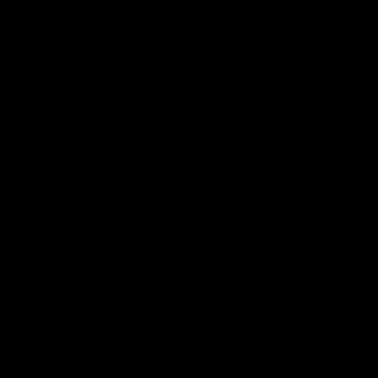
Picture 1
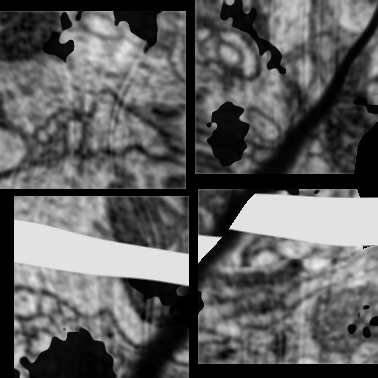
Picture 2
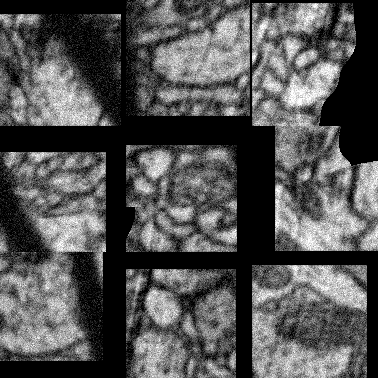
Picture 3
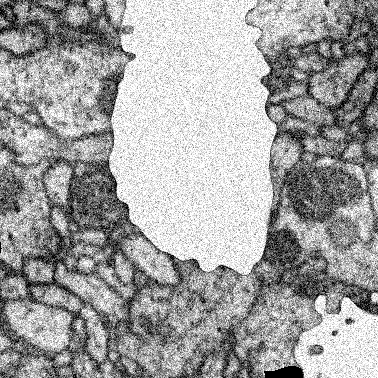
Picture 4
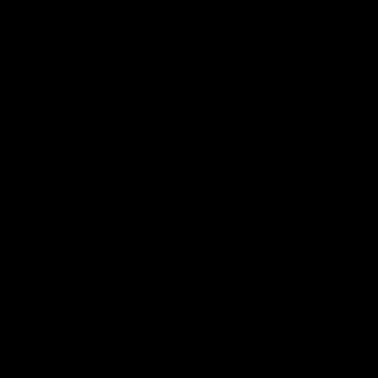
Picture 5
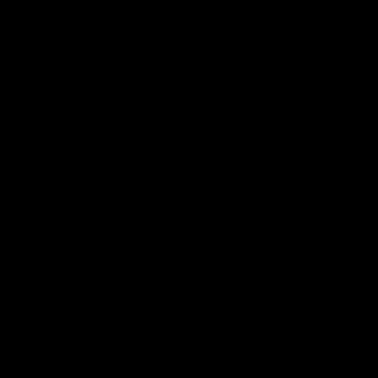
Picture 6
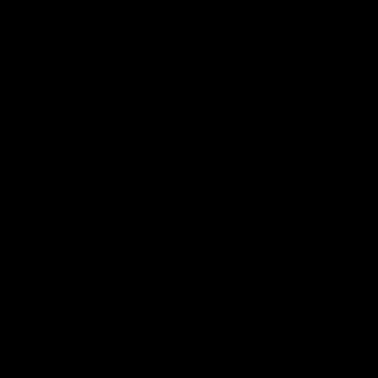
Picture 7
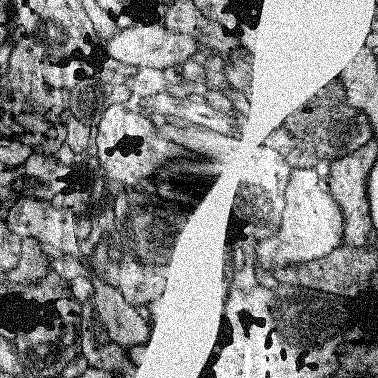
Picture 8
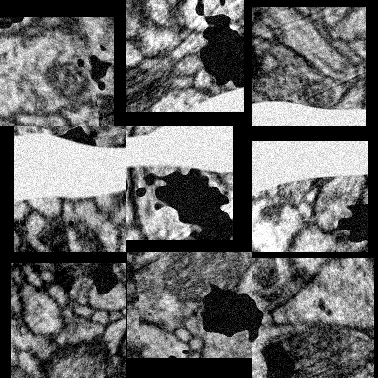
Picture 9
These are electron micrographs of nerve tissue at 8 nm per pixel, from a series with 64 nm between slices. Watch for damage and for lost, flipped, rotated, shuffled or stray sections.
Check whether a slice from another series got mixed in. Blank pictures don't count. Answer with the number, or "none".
2

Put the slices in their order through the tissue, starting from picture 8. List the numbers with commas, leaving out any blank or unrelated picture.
8, 9, 3, 4

